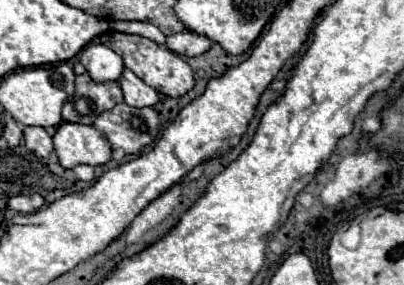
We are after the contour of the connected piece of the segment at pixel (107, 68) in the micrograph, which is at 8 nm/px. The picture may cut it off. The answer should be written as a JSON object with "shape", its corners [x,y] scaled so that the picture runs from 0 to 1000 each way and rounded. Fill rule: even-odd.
{"shape":[[[218,158],[198,179],[198,221],[238,291],[292,284],[307,249],[307,214],[262,158]]]}

